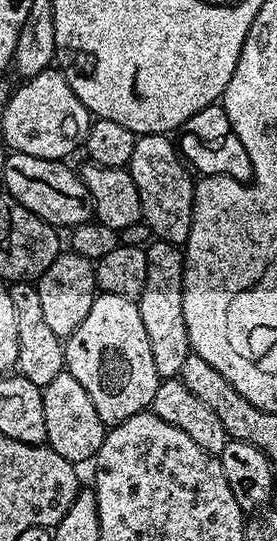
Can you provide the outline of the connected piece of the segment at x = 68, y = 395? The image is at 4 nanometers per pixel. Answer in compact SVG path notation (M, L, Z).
M65 370L43 388L43 405L47 447L76 466L82 465L82 460L94 461L95 455L101 450L101 442L107 437L108 429L101 422L101 414L97 414L93 398L89 398L85 386L81 386L81 382L77 382L77 378Z

